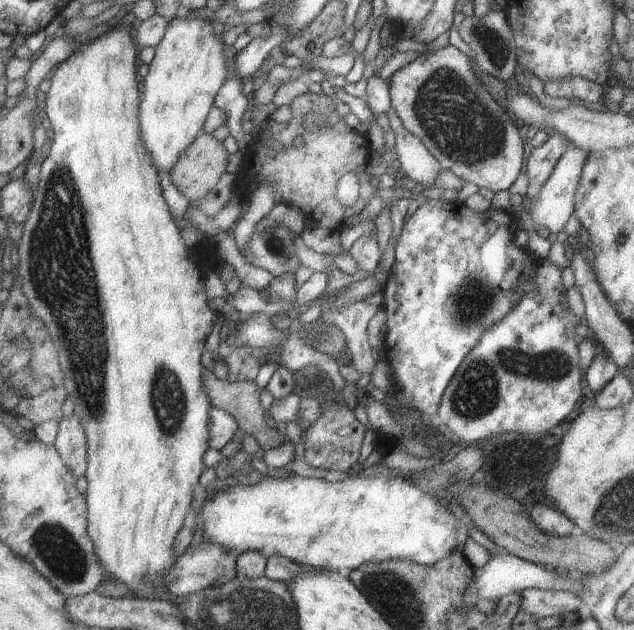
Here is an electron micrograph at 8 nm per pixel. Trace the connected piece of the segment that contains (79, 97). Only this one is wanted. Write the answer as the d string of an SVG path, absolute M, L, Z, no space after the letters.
M129 24L120 25L79 45L76 51L54 66L48 76L50 84L45 92L44 114L49 120L48 138L51 143L48 156L41 158L35 201L22 228L21 239L16 244L19 253L17 276L29 308L34 310L36 318L44 322L46 330L50 332L50 338L60 358L66 396L70 396L73 414L79 418L85 432L87 446L87 467L84 474L87 484L85 490L86 532L93 542L93 551L105 572L109 572L113 580L126 584L136 594L136 598L151 598L153 592L166 593L161 582L161 574L175 561L172 556L172 542L182 524L188 522L184 518L192 502L192 488L198 483L198 477L204 468L201 461L202 455L208 449L208 409L212 404L201 385L200 353L204 350L204 341L206 336L214 330L214 325L221 331L225 331L236 326L236 321L227 323L224 315L215 313L208 302L205 296L205 281L202 280L202 274L192 260L191 251L184 246L179 234L180 230L174 225L168 205L162 196L157 170L141 141L138 118L140 78L136 73L139 65L139 49L135 45L130 30Z

